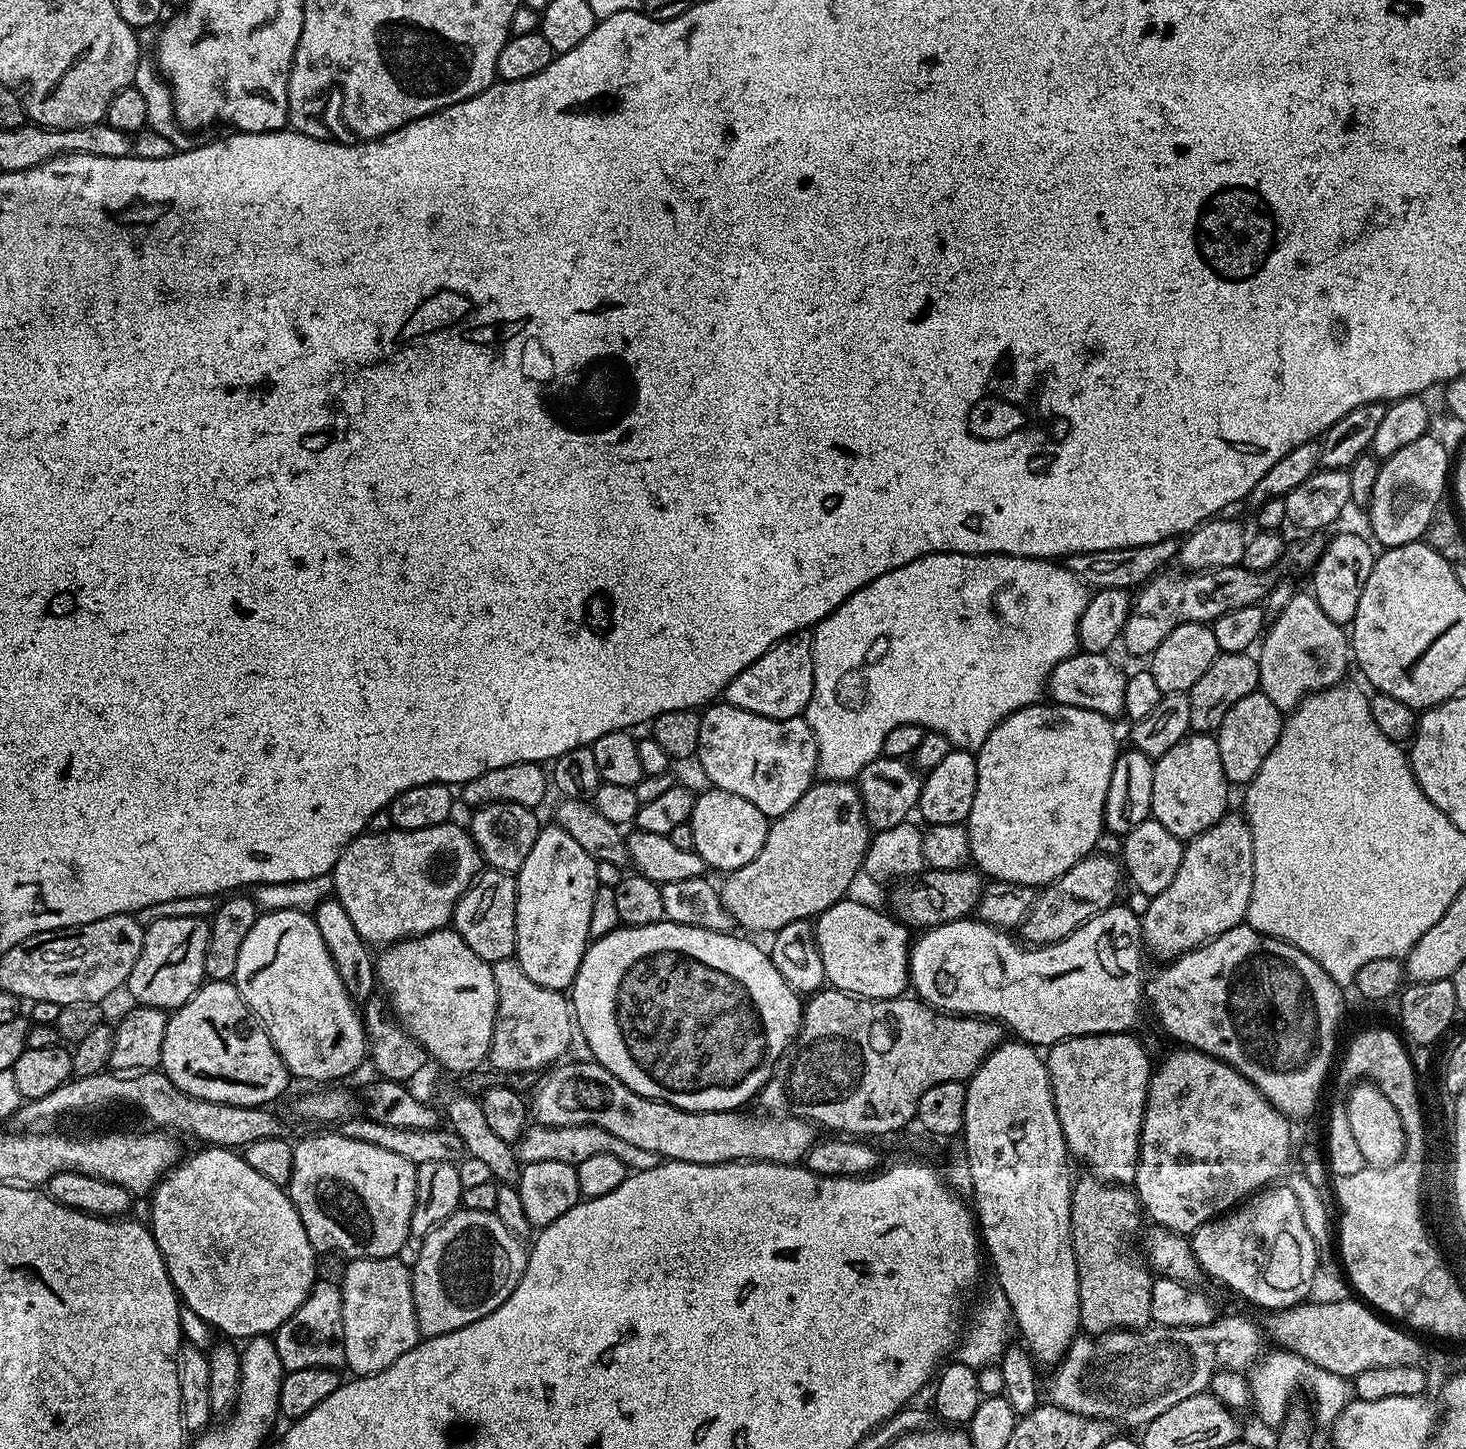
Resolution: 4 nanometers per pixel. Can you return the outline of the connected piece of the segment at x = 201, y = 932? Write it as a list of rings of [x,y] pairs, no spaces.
[[[171,916],[145,927],[142,954],[138,954],[126,985],[126,992],[136,999],[133,1001],[137,1005],[175,1010],[199,990],[206,980],[204,963],[209,927],[209,921],[198,916]]]

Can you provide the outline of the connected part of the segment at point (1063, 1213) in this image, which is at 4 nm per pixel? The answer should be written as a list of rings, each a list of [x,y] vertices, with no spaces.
[[[1002,1042],[994,1051],[983,1060],[978,1066],[978,1070],[966,1082],[966,1110],[964,1111],[964,1126],[962,1137],[964,1136],[964,1145],[962,1151],[968,1159],[968,1169],[972,1179],[971,1199],[976,1199],[974,1203],[974,1215],[978,1221],[978,1231],[982,1237],[983,1247],[992,1255],[992,1264],[996,1267],[995,1283],[1004,1289],[1008,1305],[1012,1307],[1015,1327],[1020,1327],[1020,1332],[1024,1335],[1023,1343],[1032,1354],[1032,1359],[1037,1365],[1049,1364],[1055,1366],[1060,1363],[1068,1347],[1072,1345],[1080,1327],[1080,1291],[1078,1290],[1078,1266],[1074,1258],[1074,1246],[1072,1245],[1072,1235],[1070,1234],[1070,1206],[1072,1205],[1072,1186],[1074,1175],[1068,1169],[1070,1165],[1070,1153],[1064,1135],[1062,1126],[1058,1122],[1058,1114],[1054,1106],[1052,1097],[1052,1083],[1048,1077],[1048,1066],[1043,1055],[1040,1056],[1035,1047],[1023,1042],[1008,1044]]]

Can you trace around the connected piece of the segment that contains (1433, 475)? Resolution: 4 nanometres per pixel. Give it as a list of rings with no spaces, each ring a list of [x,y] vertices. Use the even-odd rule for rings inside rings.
[[[1425,434],[1422,438],[1418,438],[1418,442],[1410,442],[1410,446],[1402,446],[1402,450],[1398,450],[1398,454],[1387,457],[1380,464],[1378,479],[1374,482],[1374,494],[1370,498],[1368,505],[1366,505],[1368,524],[1372,527],[1373,537],[1371,536],[1371,539],[1377,545],[1379,545],[1378,543],[1384,544],[1380,546],[1383,546],[1385,549],[1417,543],[1423,537],[1420,535],[1431,524],[1433,527],[1434,517],[1438,512],[1436,507],[1439,506],[1440,499],[1444,496],[1444,487],[1447,484],[1449,487],[1450,464],[1448,468],[1448,452],[1444,449],[1442,441],[1435,440],[1432,434]]]

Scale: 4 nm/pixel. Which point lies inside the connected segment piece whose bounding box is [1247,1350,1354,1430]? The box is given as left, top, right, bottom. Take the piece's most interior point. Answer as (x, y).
(1273, 1379)

